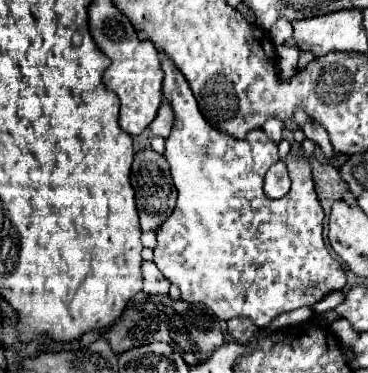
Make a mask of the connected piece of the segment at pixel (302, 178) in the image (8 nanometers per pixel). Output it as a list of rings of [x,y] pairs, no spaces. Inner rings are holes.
[[[166,56],[162,58],[162,70],[164,98],[170,100],[174,108],[174,126],[166,138],[164,156],[170,164],[172,180],[178,190],[178,202],[174,212],[156,232],[158,242],[154,248],[154,264],[172,284],[180,288],[182,300],[206,304],[220,320],[250,316],[254,324],[266,328],[276,316],[300,306],[316,304],[328,294],[342,290],[346,286],[346,276],[342,264],[330,256],[324,244],[324,210],[314,190],[312,166],[308,158],[296,150],[290,150],[286,156],[286,166],[292,178],[292,188],[280,200],[268,198],[262,190],[262,182],[266,170],[280,160],[278,146],[262,128],[250,130],[244,140],[216,130],[198,110],[196,98],[190,92],[182,72],[178,72]]]

